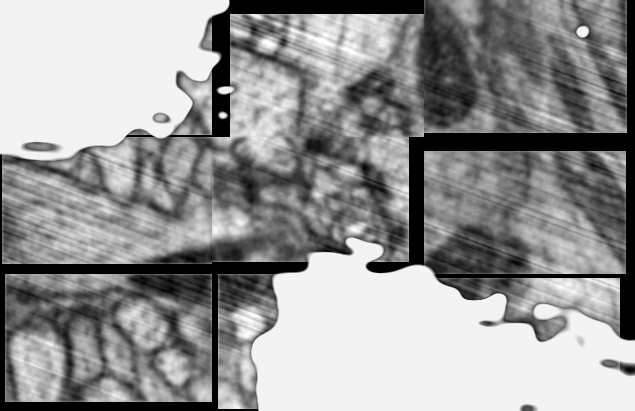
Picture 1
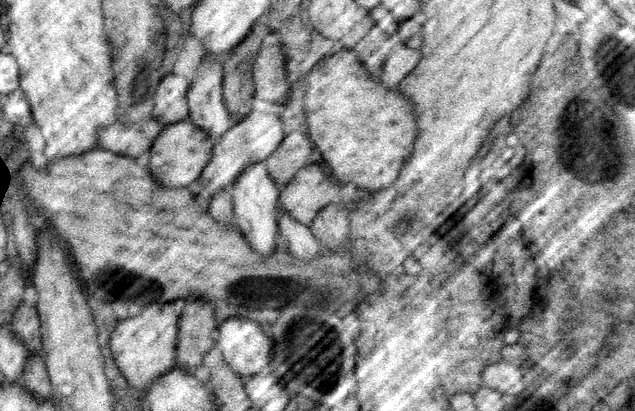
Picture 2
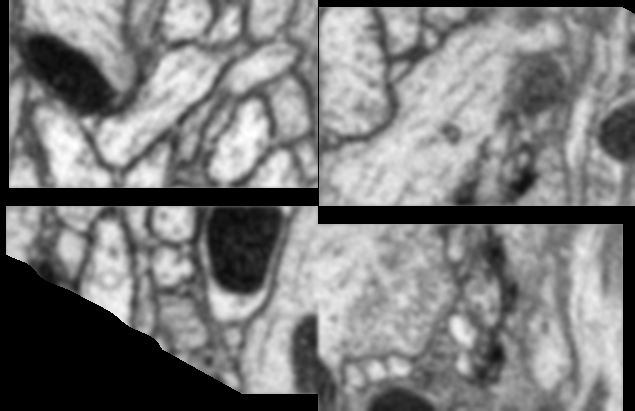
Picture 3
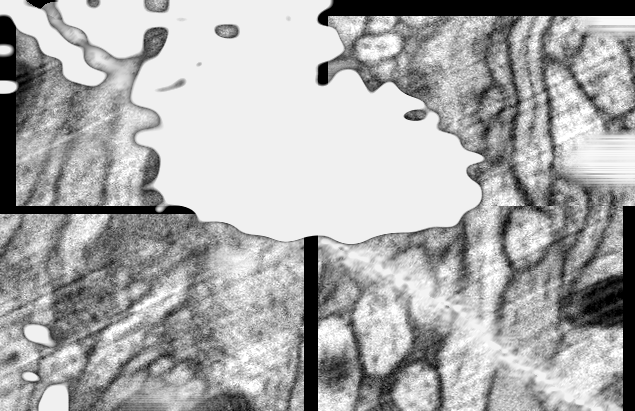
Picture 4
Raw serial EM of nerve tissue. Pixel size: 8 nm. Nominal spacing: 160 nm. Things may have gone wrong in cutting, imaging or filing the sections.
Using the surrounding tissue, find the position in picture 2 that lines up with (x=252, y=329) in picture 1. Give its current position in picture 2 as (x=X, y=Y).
(x=357, y=354)

